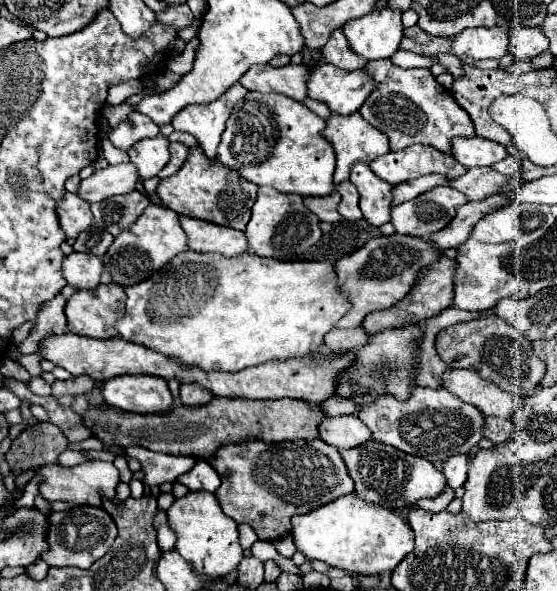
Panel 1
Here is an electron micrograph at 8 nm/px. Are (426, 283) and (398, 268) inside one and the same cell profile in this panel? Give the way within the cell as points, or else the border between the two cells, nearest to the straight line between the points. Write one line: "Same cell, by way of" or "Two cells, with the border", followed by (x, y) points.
Two cells, with the border (362, 326), (362, 323), (370, 313), (390, 308), (398, 303), (398, 301), (401, 301), (410, 292), (422, 269), (432, 264)

